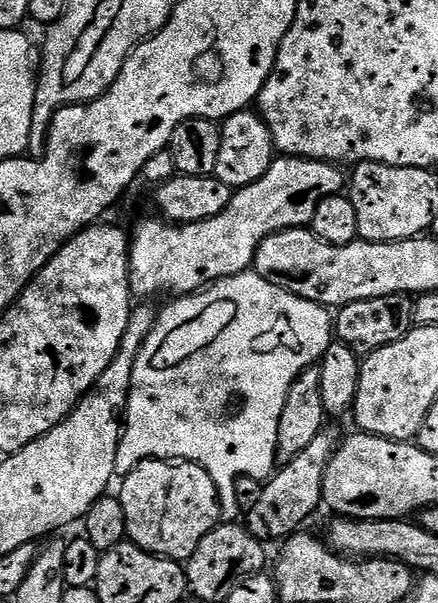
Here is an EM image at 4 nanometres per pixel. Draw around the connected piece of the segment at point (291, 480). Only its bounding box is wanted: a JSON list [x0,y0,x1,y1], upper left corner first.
[246,427,342,543]

